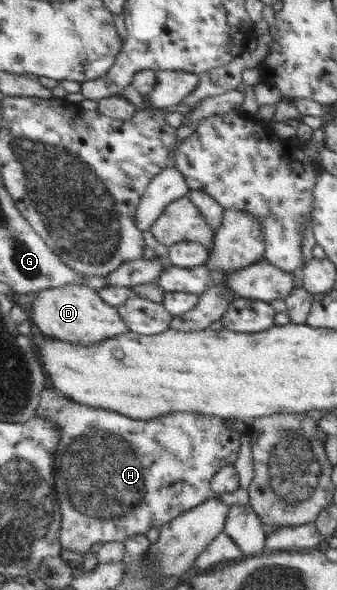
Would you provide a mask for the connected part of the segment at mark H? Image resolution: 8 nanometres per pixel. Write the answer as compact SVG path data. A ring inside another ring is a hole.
M47 387L45 391L43 391L38 416L52 420L61 427L61 443L59 443L59 449L55 451L54 470L55 487L61 493L59 500L63 513L61 544L63 548L77 552L80 555L88 553L90 549L92 549L92 545L98 543L98 541L104 544L113 541L125 542L134 534L144 535L146 531L150 531L150 529L154 529L154 527L159 529L162 525L172 522L173 519L186 513L186 511L193 510L194 507L200 506L201 503L217 497L218 495L213 491L214 476L222 467L234 465L234 463L238 461L240 445L242 445L241 433L228 427L225 424L225 419L216 415L178 411L168 415L161 415L161 417L152 420L132 419L130 416L122 415L122 412L116 413L116 411L110 411L106 408L90 407L74 402L52 387Z

